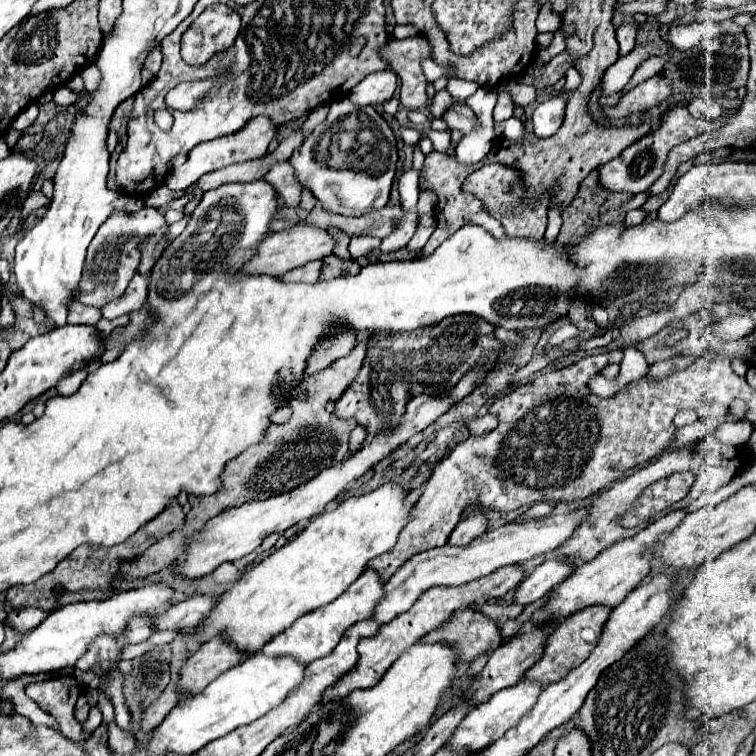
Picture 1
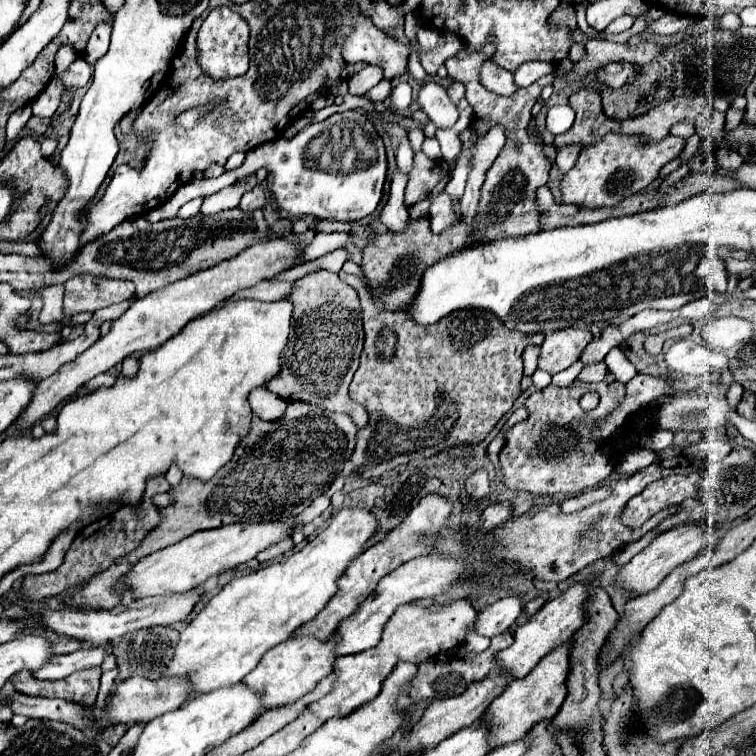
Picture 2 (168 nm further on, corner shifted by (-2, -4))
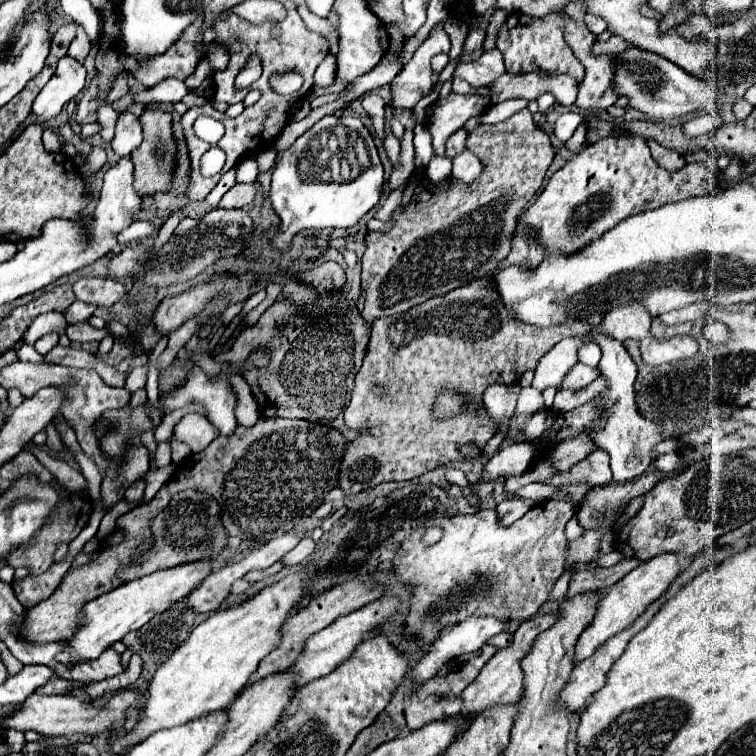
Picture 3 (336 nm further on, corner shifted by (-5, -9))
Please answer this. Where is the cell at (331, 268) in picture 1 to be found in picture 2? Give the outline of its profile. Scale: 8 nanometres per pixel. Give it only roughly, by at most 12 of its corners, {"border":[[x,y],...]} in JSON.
{"border":[[318,270],[296,280],[292,334],[266,390],[368,412],[348,396],[364,344],[356,290]]}

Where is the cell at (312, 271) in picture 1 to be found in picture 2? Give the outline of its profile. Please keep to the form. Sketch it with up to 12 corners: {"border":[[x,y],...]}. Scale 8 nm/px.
{"border":[[264,280],[236,292],[242,298],[276,302],[288,296],[292,282]]}

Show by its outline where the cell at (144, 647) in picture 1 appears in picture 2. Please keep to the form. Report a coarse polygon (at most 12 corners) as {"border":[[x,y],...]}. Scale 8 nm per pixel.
{"border":[[342,508],[284,562],[236,576],[162,676],[240,682],[310,622],[378,522]]}

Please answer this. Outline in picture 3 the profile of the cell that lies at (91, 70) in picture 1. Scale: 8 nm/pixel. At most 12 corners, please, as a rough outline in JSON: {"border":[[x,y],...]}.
{"border":[[71,57],[59,59],[33,113],[43,121],[85,87],[87,71]]}

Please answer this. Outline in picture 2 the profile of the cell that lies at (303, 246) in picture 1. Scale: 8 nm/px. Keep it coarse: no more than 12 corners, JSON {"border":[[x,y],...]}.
{"border":[[286,240],[176,280],[134,304],[106,336],[42,380],[16,420],[30,430],[126,356],[302,256]]}

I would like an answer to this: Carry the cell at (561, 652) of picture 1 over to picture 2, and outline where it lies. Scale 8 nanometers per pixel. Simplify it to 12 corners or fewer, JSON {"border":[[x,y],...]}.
{"border":[[570,642],[512,680],[486,708],[492,750],[554,718]]}

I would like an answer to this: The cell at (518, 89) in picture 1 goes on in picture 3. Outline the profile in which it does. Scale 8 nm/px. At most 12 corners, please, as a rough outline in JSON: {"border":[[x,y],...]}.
{"border":[[499,49],[457,63],[453,75],[473,87],[491,87],[505,73]]}

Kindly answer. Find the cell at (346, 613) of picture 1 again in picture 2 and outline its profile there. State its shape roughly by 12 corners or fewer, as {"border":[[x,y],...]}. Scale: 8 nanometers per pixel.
{"border":[[292,636],[242,680],[264,714],[332,672],[334,642]]}

